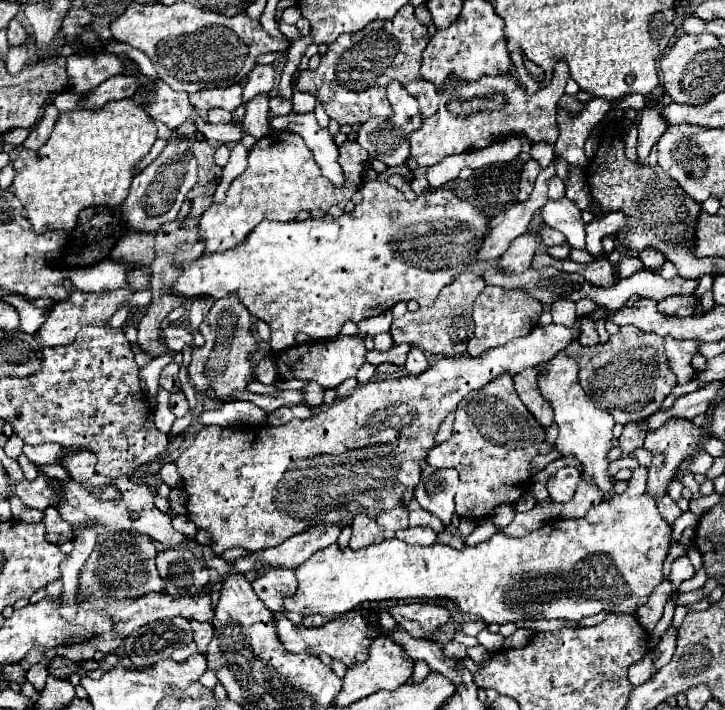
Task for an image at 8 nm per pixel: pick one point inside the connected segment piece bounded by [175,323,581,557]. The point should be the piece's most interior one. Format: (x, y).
(255, 488)

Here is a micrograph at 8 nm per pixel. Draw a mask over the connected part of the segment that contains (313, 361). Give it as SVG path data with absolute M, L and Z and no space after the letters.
M339 335L333 343L303 343L293 345L285 353L275 355L275 365L279 371L279 377L285 379L305 379L305 381L317 381L325 389L333 389L339 383L343 383L349 377L355 377L359 367L365 363L365 345L363 339L345 337Z

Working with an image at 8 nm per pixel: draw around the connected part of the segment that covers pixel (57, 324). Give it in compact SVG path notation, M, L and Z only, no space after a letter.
M131 269L127 273L127 285L125 289L113 289L113 291L103 291L103 293L85 293L85 291L79 291L73 287L73 283L67 279L65 281L65 289L69 293L69 297L65 301L59 301L55 303L49 311L47 311L47 319L45 323L41 325L41 329L35 333L39 341L43 341L45 345L49 347L55 347L55 345L71 345L75 341L75 335L87 327L87 325L107 325L109 319L113 317L113 313L117 309L123 307L123 303L137 291L143 291L149 287L149 281L151 281L151 273L145 271L145 269Z

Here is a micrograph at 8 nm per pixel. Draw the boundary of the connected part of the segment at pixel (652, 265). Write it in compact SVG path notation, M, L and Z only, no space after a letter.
M647 247L639 253L639 259L647 265L647 269L659 269L665 263L665 255L653 247Z

